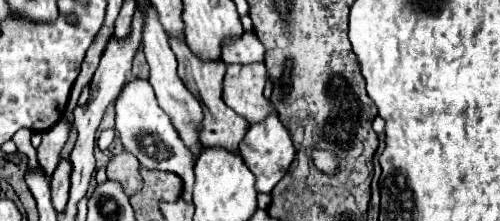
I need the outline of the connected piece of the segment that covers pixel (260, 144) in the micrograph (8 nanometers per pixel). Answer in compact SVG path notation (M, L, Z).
M270 115L268 119L250 125L248 133L244 135L242 143L240 143L240 155L244 159L244 163L248 165L248 169L254 173L256 177L256 191L260 193L270 193L274 189L274 185L282 179L282 175L286 173L288 165L294 159L294 147L290 141L288 131L284 129L284 125L280 123L278 115Z

